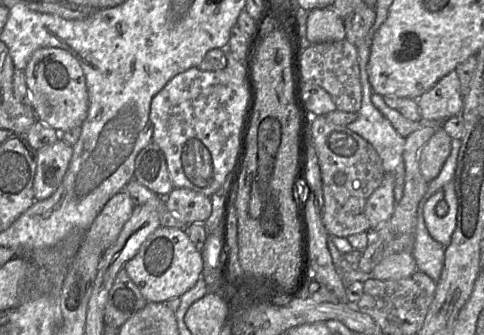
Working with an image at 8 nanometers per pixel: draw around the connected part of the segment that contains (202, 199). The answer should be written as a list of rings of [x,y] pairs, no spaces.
[[[176,188],[165,197],[165,206],[184,223],[204,223],[212,211],[211,198],[189,188]]]

